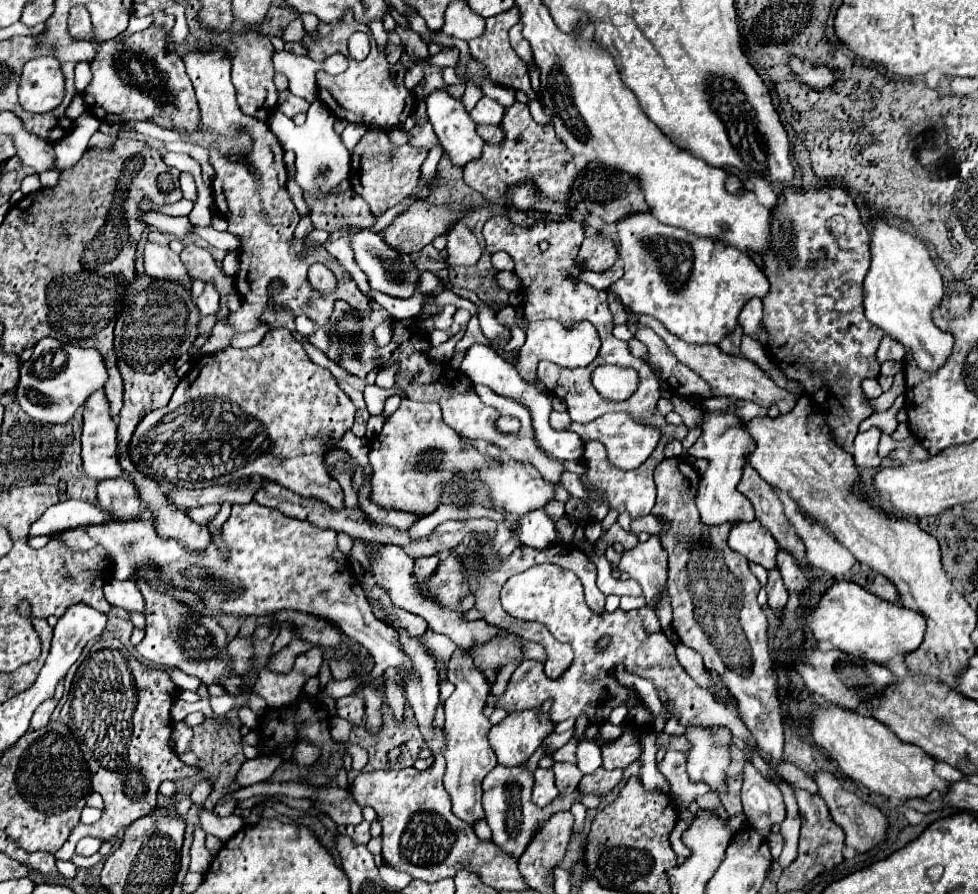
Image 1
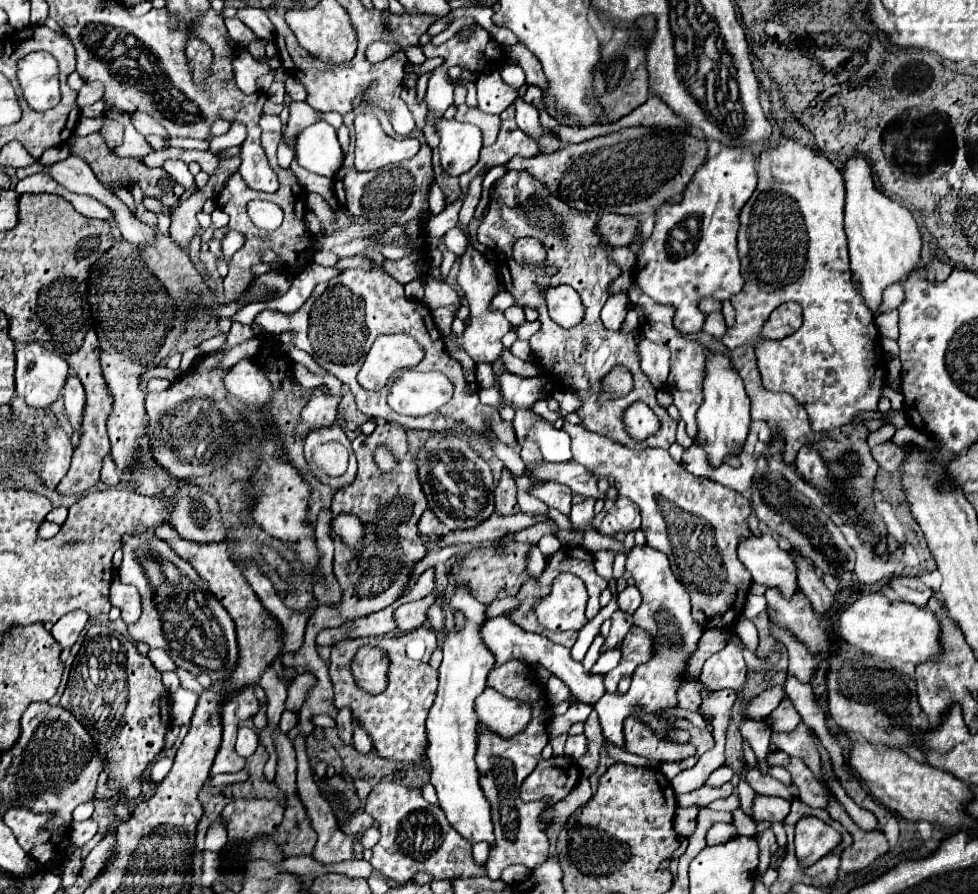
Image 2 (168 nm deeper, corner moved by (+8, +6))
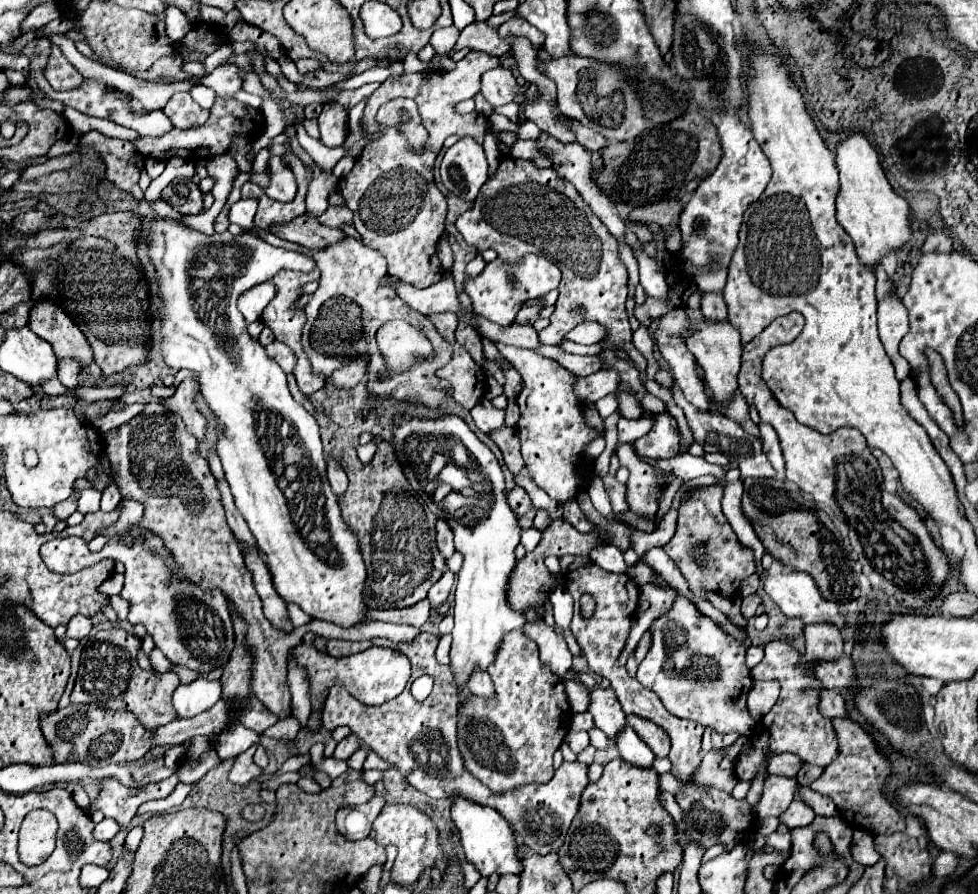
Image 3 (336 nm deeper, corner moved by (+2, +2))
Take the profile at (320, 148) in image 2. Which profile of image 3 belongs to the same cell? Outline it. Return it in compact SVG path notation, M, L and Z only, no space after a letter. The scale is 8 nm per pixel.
M329 103L323 105L321 115L317 117L319 121L319 131L321 131L321 141L329 147L343 145L347 137L347 109L339 103Z

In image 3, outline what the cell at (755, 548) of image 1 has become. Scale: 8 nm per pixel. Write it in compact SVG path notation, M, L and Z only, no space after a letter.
M783 569L781 573L763 573L761 581L765 585L765 591L771 595L771 599L779 605L779 609L787 617L799 617L799 621L803 621L803 625L831 623L839 631L845 627L845 617L839 613L837 605L833 605L831 601L823 601L821 599L821 593L819 593L815 581L809 577L809 573L799 573L799 571Z

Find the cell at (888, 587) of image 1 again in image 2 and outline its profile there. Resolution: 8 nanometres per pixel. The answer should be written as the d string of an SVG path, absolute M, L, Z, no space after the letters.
M891 577L889 585L891 593L901 599L901 601L907 601L907 603L913 603L917 607L925 607L933 589L927 587L923 581L919 581L917 577Z

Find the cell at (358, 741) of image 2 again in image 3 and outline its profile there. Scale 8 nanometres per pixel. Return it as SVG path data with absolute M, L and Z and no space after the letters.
M369 751L363 769L391 769L391 765L387 765L387 761L383 761L379 755L375 755L373 751Z

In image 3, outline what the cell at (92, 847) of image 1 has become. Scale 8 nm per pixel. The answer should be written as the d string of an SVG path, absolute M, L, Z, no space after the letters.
M103 819L97 827L95 827L95 831L93 831L93 837L97 839L97 841L111 841L117 833L119 833L119 825L117 825L117 821L115 819Z

